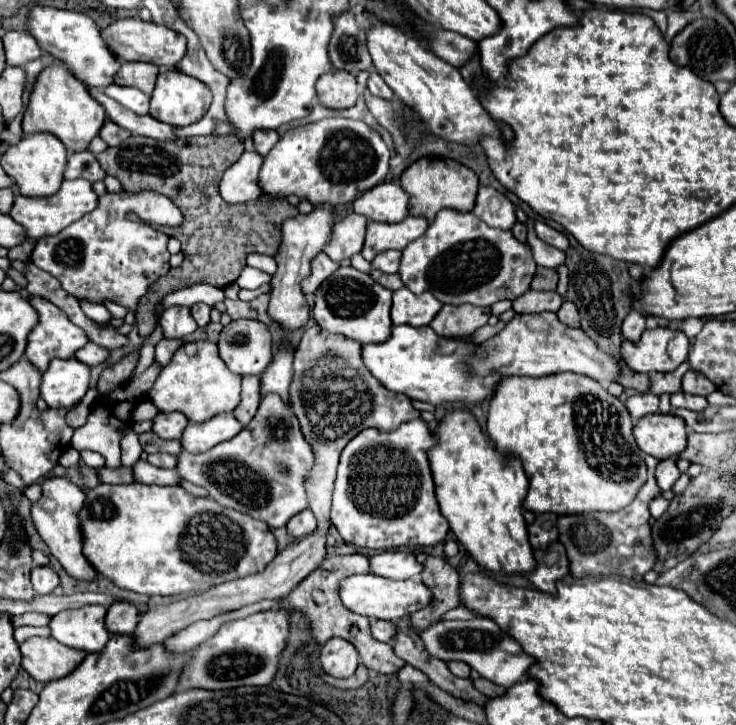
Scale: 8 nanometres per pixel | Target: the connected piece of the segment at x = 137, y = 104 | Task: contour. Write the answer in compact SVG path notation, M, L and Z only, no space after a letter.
M110 84L110 86L104 88L104 94L114 98L118 104L122 104L124 108L128 108L136 114L148 114L148 110L150 110L150 98L144 92L136 90L136 88Z

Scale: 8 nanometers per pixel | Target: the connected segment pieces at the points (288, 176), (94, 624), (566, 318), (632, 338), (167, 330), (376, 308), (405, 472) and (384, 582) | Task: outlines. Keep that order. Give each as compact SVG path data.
M336 118L290 128L270 154L260 170L262 196L286 198L296 194L310 204L342 206L358 198L362 192L380 184L388 174L390 152L374 130L336 130Z
M86 604L76 610L62 610L50 618L50 634L60 644L84 652L100 652L108 642L104 626L106 608L100 604Z
M572 302L562 304L562 308L558 310L558 318L560 322L564 322L564 326L580 326L580 314Z
M632 310L628 314L628 318L624 320L624 324L622 324L622 336L628 342L638 342L644 330L646 330L646 318L644 318L644 314L640 314L638 310Z
M172 306L172 308L162 312L160 328L162 328L164 338L184 338L190 332L194 332L198 326L190 314L190 308Z
M340 266L332 278L324 280L320 290L314 294L314 318L320 328L328 332L336 332L348 336L360 344L368 342L384 342L390 338L392 320L390 320L392 292L378 282L374 282L368 274L356 268Z
M422 420L404 422L394 432L380 432L376 428L362 430L340 454L334 500L332 500L332 524L344 542L370 548L370 550L392 550L404 546L434 546L442 542L448 534L448 520L440 514L434 482L430 476L430 464L426 458L426 450L432 448L434 436L430 426Z
M356 574L340 582L340 600L348 610L356 614L398 622L414 614L416 610L424 608L432 600L432 592L422 582L416 582L416 580L390 580L390 578L382 578L374 574Z

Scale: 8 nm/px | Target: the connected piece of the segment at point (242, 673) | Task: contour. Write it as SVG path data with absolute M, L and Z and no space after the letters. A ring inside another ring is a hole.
M266 610L252 614L244 620L226 622L220 626L216 636L200 644L190 662L180 676L180 690L204 688L204 690L226 690L238 686L264 686L270 684L278 656L284 650L288 636L288 612L286 610Z

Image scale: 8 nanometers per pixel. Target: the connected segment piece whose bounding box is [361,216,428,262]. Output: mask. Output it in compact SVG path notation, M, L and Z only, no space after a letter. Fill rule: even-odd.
M408 216L398 224L378 224L378 222L368 222L366 226L366 242L361 255L372 262L378 252L384 252L388 248L394 250L404 250L412 240L420 238L428 228L428 222L418 216Z

